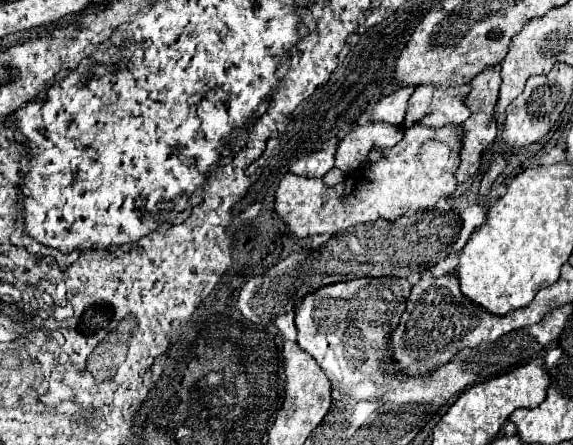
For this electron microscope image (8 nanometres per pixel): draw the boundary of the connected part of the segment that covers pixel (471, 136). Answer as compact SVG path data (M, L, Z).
M498 67L494 69L484 69L478 77L472 79L472 91L466 99L466 105L470 107L472 115L462 123L464 127L464 137L462 137L462 153L460 153L460 167L458 167L458 173L456 173L456 179L462 183L462 181L468 181L470 177L476 175L480 163L482 163L482 155L490 149L490 145L494 143L496 139L496 119L494 119L494 105L496 105L496 99L498 99L498 89L500 89L500 73L498 73Z

